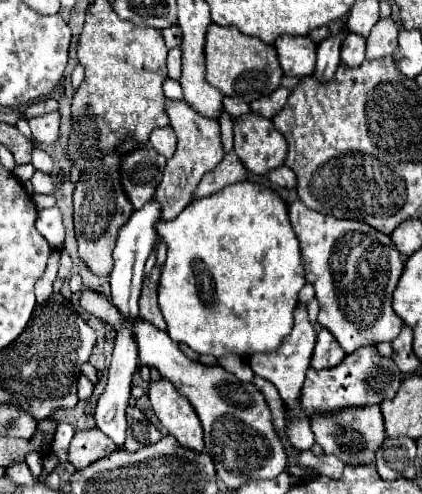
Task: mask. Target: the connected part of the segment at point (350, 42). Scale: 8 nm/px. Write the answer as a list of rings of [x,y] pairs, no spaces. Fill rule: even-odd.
[[[348,33],[348,37],[342,41],[340,57],[346,67],[354,69],[364,61],[364,51],[366,51],[366,39],[360,39],[354,33]]]

